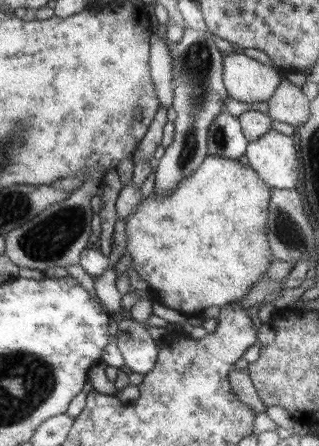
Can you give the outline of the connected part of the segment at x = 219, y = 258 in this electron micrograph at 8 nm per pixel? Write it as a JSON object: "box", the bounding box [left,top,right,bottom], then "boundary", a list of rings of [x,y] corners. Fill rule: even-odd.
{"box":[125,154,275,316],"boundary":[[[208,154],[202,165],[190,177],[186,177],[182,183],[179,183],[177,188],[173,189],[171,193],[155,195],[152,192],[148,198],[143,198],[142,203],[138,205],[136,211],[126,221],[128,241],[125,253],[132,256],[132,267],[149,285],[154,300],[188,316],[195,311],[202,311],[208,309],[208,307],[222,308],[224,305],[229,305],[234,301],[245,298],[250,289],[263,279],[269,266],[275,261],[275,257],[270,249],[268,234],[266,233],[269,216],[268,206],[273,190],[273,187],[264,183],[264,180],[257,174],[257,171],[254,171],[249,165],[240,163],[240,160]]]}

